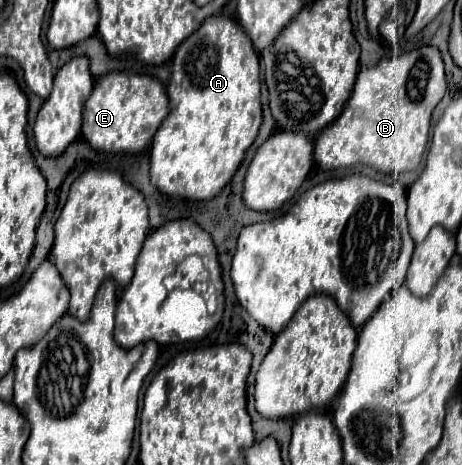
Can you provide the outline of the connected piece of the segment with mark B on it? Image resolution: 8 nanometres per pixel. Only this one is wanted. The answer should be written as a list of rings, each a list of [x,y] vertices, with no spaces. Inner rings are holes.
[[[422,46],[398,58],[382,60],[372,68],[362,68],[356,78],[354,92],[348,104],[344,106],[344,112],[334,120],[334,124],[330,124],[318,134],[314,146],[314,162],[322,170],[338,170],[338,168],[350,168],[362,164],[394,176],[408,170],[416,170],[422,160],[424,148],[428,144],[432,110],[442,100],[444,92],[446,92],[444,62],[440,50],[434,46]]]

